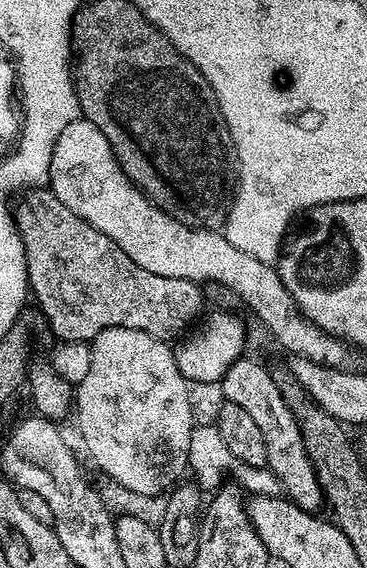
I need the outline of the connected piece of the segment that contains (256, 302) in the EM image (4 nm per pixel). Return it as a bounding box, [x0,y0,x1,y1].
[48,121,351,367]

